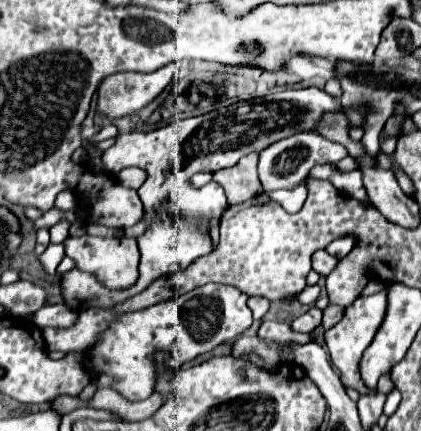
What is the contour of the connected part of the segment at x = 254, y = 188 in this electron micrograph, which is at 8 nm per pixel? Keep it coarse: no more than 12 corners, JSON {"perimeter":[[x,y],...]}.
{"perimeter":[[257,154],[239,160],[229,178],[229,200],[245,202],[261,194]]}

